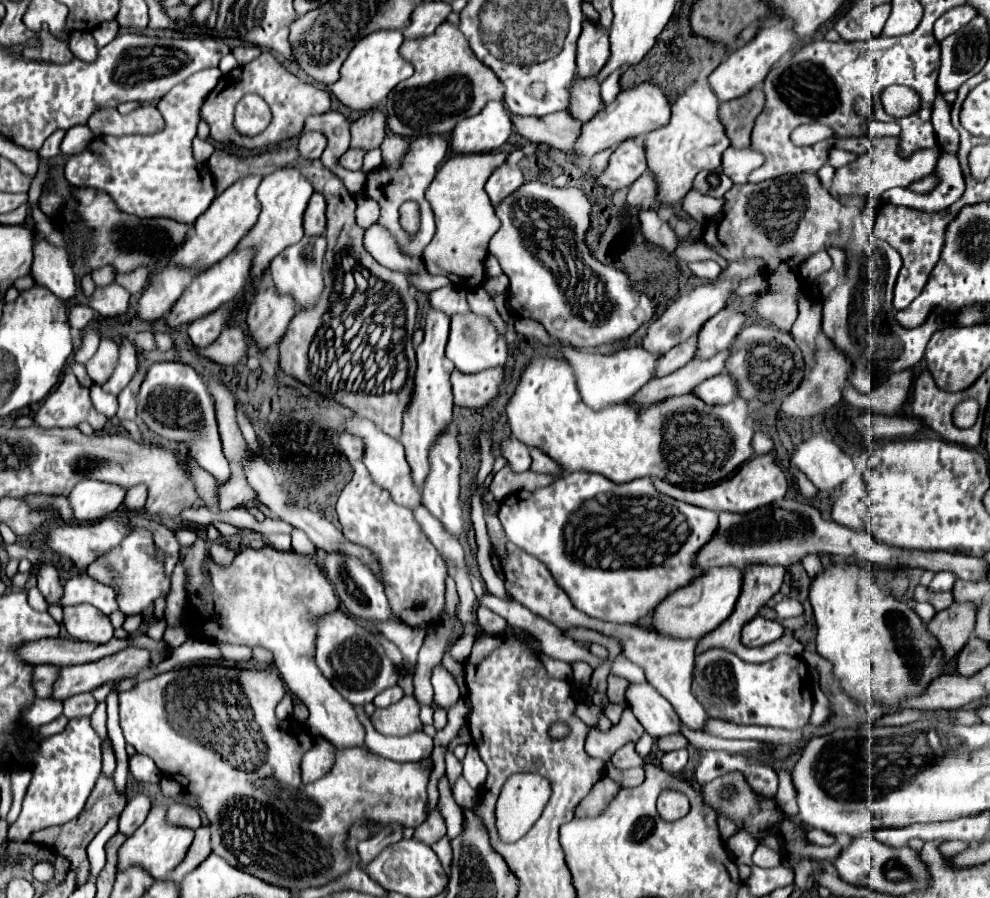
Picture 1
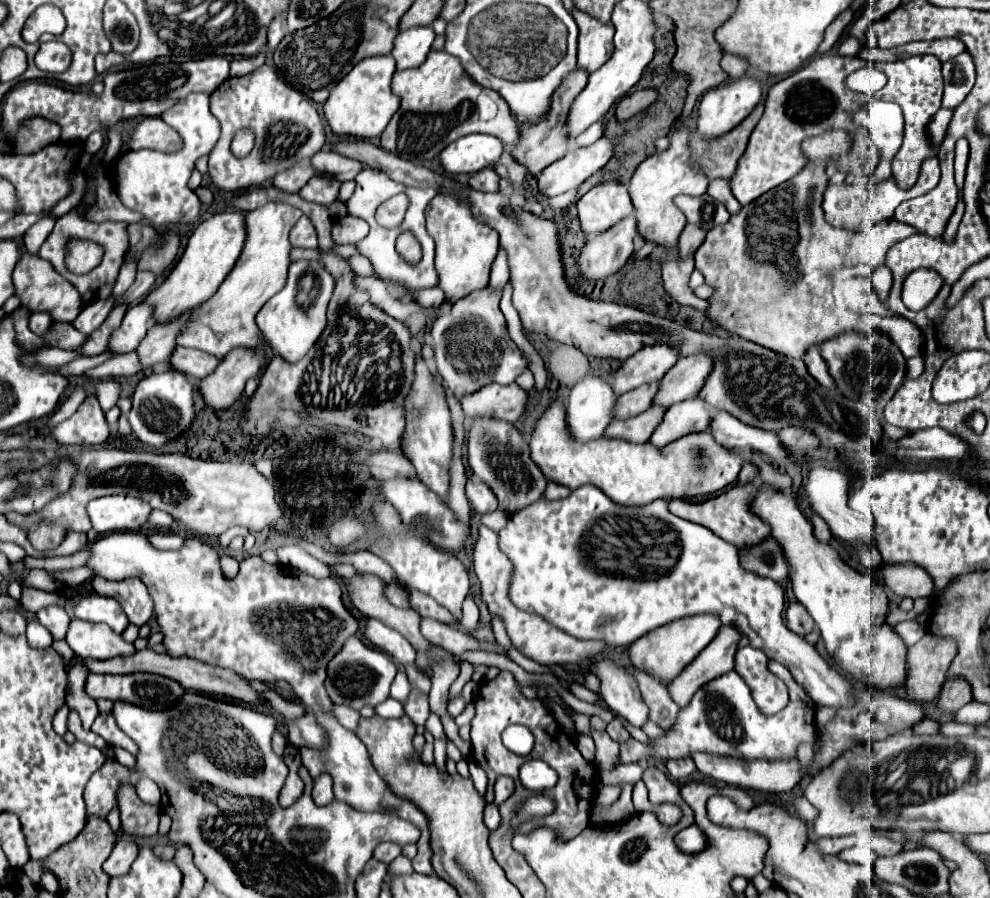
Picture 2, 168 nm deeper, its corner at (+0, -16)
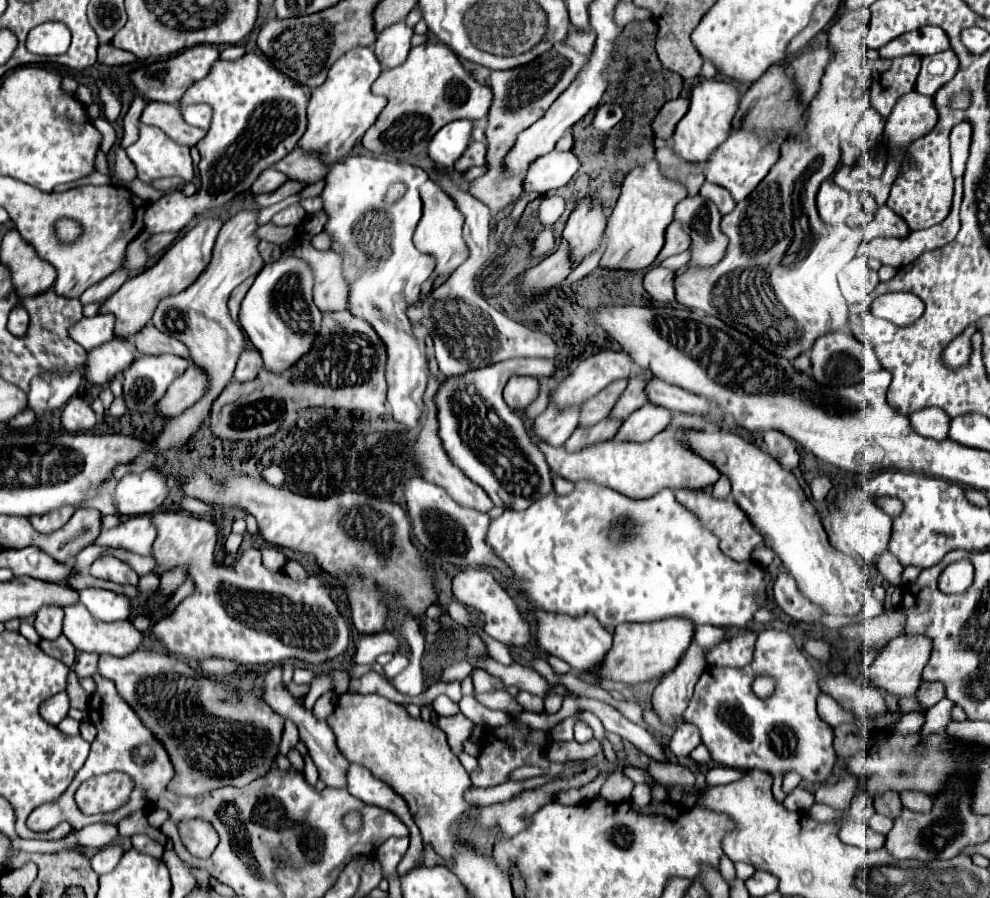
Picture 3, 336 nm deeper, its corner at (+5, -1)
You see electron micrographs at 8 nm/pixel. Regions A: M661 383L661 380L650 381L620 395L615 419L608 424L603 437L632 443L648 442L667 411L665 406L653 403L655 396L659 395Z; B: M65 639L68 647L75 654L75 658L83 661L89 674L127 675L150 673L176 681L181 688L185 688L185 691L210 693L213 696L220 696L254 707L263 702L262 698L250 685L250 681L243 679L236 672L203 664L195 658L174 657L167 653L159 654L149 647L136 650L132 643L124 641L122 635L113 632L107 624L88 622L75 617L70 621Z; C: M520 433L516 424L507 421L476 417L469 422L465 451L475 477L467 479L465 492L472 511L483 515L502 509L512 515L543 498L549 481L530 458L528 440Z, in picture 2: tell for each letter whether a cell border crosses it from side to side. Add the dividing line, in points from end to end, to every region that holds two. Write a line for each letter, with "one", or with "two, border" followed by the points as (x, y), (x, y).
A: two, border (652, 402), (644, 411), (636, 415), (615, 419)
B: two, border (135, 651), (127, 655), (115, 655), (107, 659), (82, 660)
C: two, border (474, 477), (480, 478), (495, 493), (498, 508)

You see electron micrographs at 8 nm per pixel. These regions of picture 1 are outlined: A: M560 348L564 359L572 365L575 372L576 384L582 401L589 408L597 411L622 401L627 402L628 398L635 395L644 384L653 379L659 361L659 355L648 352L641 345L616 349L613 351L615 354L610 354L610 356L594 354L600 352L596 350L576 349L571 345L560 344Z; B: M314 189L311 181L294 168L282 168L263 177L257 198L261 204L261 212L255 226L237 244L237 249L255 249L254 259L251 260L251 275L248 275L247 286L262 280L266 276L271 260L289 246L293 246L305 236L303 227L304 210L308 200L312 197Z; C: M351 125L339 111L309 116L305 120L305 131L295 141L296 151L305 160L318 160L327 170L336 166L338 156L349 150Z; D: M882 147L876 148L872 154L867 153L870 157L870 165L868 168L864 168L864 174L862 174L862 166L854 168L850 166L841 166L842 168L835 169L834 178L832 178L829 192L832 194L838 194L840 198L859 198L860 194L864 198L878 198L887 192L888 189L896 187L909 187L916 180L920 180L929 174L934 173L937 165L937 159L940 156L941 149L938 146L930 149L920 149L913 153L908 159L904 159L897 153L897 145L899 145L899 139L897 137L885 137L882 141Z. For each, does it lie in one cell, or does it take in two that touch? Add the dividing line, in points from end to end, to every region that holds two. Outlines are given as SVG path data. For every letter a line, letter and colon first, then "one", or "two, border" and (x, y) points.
A: one
B: one
C: two, border (305, 131), (319, 131), (325, 138), (326, 143), (319, 158)
D: one

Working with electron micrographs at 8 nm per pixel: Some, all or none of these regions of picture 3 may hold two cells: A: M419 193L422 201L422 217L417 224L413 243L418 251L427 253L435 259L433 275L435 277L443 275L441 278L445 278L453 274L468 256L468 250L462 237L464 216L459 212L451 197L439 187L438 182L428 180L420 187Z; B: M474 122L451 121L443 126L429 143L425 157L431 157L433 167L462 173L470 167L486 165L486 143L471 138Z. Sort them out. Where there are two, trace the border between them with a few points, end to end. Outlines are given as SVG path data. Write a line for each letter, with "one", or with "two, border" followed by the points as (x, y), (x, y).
A: one
B: two, border (472, 140), (453, 163), (453, 168)

